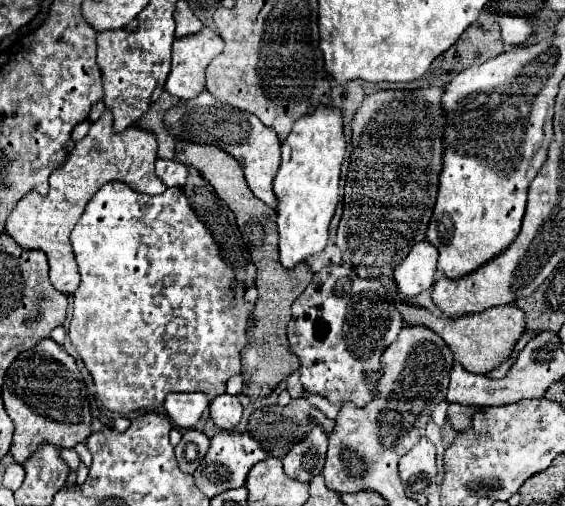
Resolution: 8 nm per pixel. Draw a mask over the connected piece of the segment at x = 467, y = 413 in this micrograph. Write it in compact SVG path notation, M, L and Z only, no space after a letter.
M451 403L449 409L447 409L447 415L449 415L449 419L451 419L451 423L457 431L467 431L471 427L475 411L477 411L477 407L473 407L473 405L455 405L455 403Z

